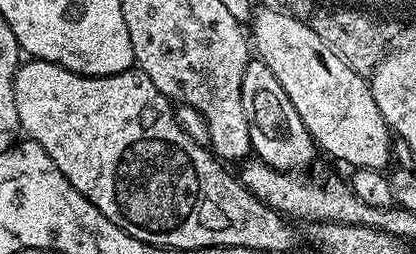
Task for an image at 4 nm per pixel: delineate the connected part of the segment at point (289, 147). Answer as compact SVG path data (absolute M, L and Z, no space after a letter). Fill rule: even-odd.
M259 59L249 60L246 71L242 75L242 108L246 111L246 123L250 123L252 153L259 160L275 169L304 171L304 168L315 159L316 153L318 154L316 140L302 123L302 115L298 115L298 111L294 111L294 103L290 103L286 91L282 91L282 83L278 83L278 79L274 79L270 67L266 67Z

